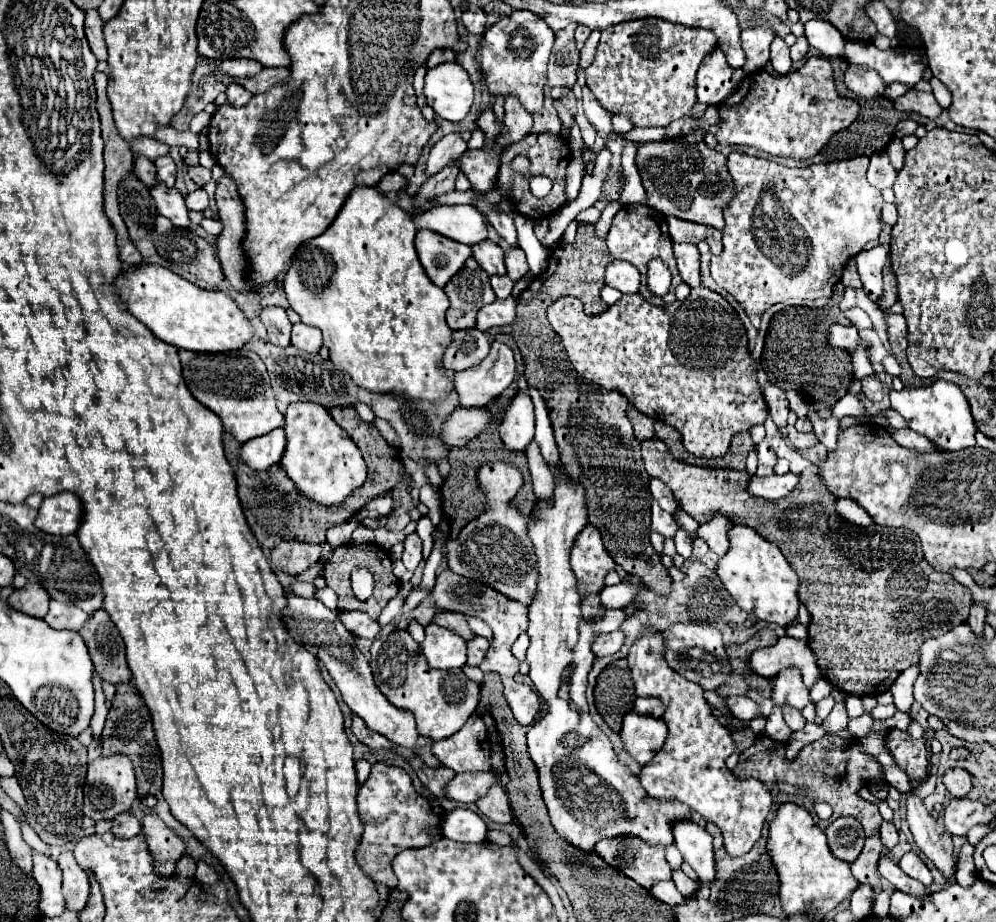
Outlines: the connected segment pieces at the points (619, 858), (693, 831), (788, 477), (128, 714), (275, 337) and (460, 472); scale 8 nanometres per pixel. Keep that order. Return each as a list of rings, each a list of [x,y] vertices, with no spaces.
[[[627,836],[599,840],[595,852],[611,868],[629,876],[643,888],[651,888],[659,880],[671,880],[671,866],[665,860],[663,846],[647,846],[647,842]]]
[[[675,822],[675,846],[683,858],[697,872],[701,882],[713,882],[715,860],[713,860],[713,838],[697,822]]]
[[[783,474],[783,476],[767,476],[767,478],[759,478],[759,476],[751,476],[751,482],[747,486],[747,494],[755,494],[757,498],[763,500],[779,500],[783,496],[787,496],[799,482],[799,476],[795,474]]]
[[[131,682],[119,684],[117,692],[111,700],[109,716],[101,734],[101,746],[103,746],[103,756],[113,756],[113,754],[125,754],[131,758],[135,766],[135,776],[137,776],[137,792],[139,796],[155,794],[161,788],[163,780],[163,768],[161,768],[161,752],[153,734],[153,722],[147,704],[143,702],[141,694]]]
[[[263,308],[261,310],[261,322],[265,324],[269,332],[269,340],[281,348],[289,344],[291,334],[291,322],[283,308]]]
[[[495,426],[483,430],[479,436],[475,436],[471,442],[467,442],[463,448],[451,448],[449,458],[451,458],[451,472],[449,472],[449,476],[445,478],[445,482],[441,484],[441,506],[443,506],[445,516],[449,516],[449,520],[451,520],[451,536],[453,536],[453,538],[459,534],[459,530],[461,530],[471,518],[475,518],[475,516],[481,514],[481,510],[483,510],[483,494],[481,494],[479,488],[477,488],[475,474],[477,474],[479,466],[485,464],[485,462],[501,460],[501,462],[519,466],[519,470],[521,470],[523,476],[525,476],[525,484],[523,484],[523,490],[521,490],[521,492],[517,494],[517,498],[515,498],[515,506],[517,506],[523,514],[531,514],[531,510],[533,510],[533,506],[535,506],[535,494],[533,494],[533,488],[531,488],[531,478],[529,478],[529,468],[527,468],[525,452],[511,452],[511,450],[507,450],[507,448],[503,446],[501,438],[499,438]]]

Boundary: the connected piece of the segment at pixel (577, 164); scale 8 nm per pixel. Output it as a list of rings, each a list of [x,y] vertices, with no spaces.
[[[587,146],[581,148],[581,154],[573,154],[571,156],[571,162],[567,166],[567,196],[569,196],[567,202],[575,200],[577,194],[579,194],[581,180],[585,176],[585,162],[583,162],[583,152],[585,150],[587,150]]]

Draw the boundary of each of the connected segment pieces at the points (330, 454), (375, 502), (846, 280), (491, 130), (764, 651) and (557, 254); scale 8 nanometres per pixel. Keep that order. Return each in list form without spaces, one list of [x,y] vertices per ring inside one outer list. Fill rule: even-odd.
[[[295,402],[285,414],[287,446],[279,466],[295,482],[295,490],[319,504],[341,504],[355,488],[365,484],[367,464],[349,434],[315,402]]]
[[[391,490],[387,494],[381,494],[381,498],[373,498],[371,502],[367,502],[367,506],[363,506],[363,510],[359,510],[355,514],[357,520],[361,518],[389,518],[391,514],[395,512],[395,506],[393,506],[393,496],[391,496]]]
[[[851,258],[844,269],[840,282],[845,287],[862,288],[862,283],[857,271],[855,258]]]
[[[485,110],[485,112],[479,116],[479,120],[477,120],[477,128],[485,132],[485,136],[487,136],[485,142],[487,142],[487,146],[493,144],[495,138],[497,138],[497,134],[501,132],[501,124],[497,124],[495,114],[493,114],[491,110]]]
[[[791,636],[779,638],[779,642],[771,648],[761,648],[751,652],[749,665],[755,674],[766,678],[777,675],[779,670],[787,666],[799,668],[803,674],[804,683],[809,689],[821,674],[807,642]]]
[[[579,224],[577,242],[573,246],[559,242],[551,248],[549,268],[533,278],[531,286],[517,300],[515,322],[497,328],[495,334],[509,334],[519,346],[525,360],[525,378],[541,392],[547,404],[561,464],[567,468],[571,482],[579,482],[585,488],[589,524],[601,532],[605,550],[627,574],[639,576],[647,588],[667,594],[671,588],[671,576],[649,544],[649,474],[645,472],[641,446],[635,440],[631,422],[625,414],[629,402],[615,390],[611,392],[587,384],[575,370],[569,370],[571,364],[563,344],[547,322],[547,306],[563,296],[579,298],[585,312],[591,316],[603,314],[609,306],[601,300],[599,292],[605,286],[605,268],[611,260],[605,240],[595,234],[595,226]]]

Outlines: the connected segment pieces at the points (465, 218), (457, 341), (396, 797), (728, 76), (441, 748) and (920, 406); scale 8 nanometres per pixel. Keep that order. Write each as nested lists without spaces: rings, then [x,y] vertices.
[[[471,204],[467,206],[437,206],[415,220],[417,228],[429,228],[455,242],[473,246],[487,238],[485,216]]]
[[[477,328],[455,330],[453,340],[443,354],[443,366],[453,372],[477,366],[489,354],[489,338]]]
[[[383,762],[373,766],[369,780],[359,788],[357,812],[365,826],[365,832],[361,836],[361,842],[355,854],[357,864],[363,868],[363,872],[369,878],[389,888],[397,886],[397,878],[391,868],[395,854],[407,848],[429,846],[431,842],[437,842],[443,836],[441,832],[443,816],[441,812],[435,812],[433,802],[415,792],[411,778],[403,770],[395,766],[387,766]]]
[[[717,48],[713,50],[701,64],[697,72],[697,102],[701,104],[719,104],[739,82],[747,76],[747,70],[743,72],[731,68],[725,60],[725,54]]]
[[[473,714],[465,726],[451,738],[433,742],[431,754],[451,770],[459,772],[489,772],[491,744],[483,718]]]
[[[937,380],[931,386],[903,388],[901,392],[891,390],[891,406],[905,418],[911,430],[929,438],[939,450],[953,452],[953,450],[965,450],[975,446],[975,432],[977,432],[975,420],[971,416],[971,410],[963,392],[953,382]]]

